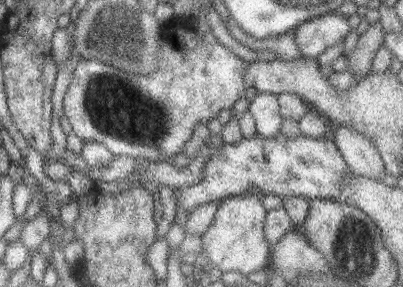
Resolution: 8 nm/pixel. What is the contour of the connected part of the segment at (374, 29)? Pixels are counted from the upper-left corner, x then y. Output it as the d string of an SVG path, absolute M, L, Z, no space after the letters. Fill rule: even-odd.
M376 21L365 29L363 35L358 36L354 48L344 55L347 59L346 70L355 80L361 79L370 71L372 57L381 46L384 35L381 25Z

